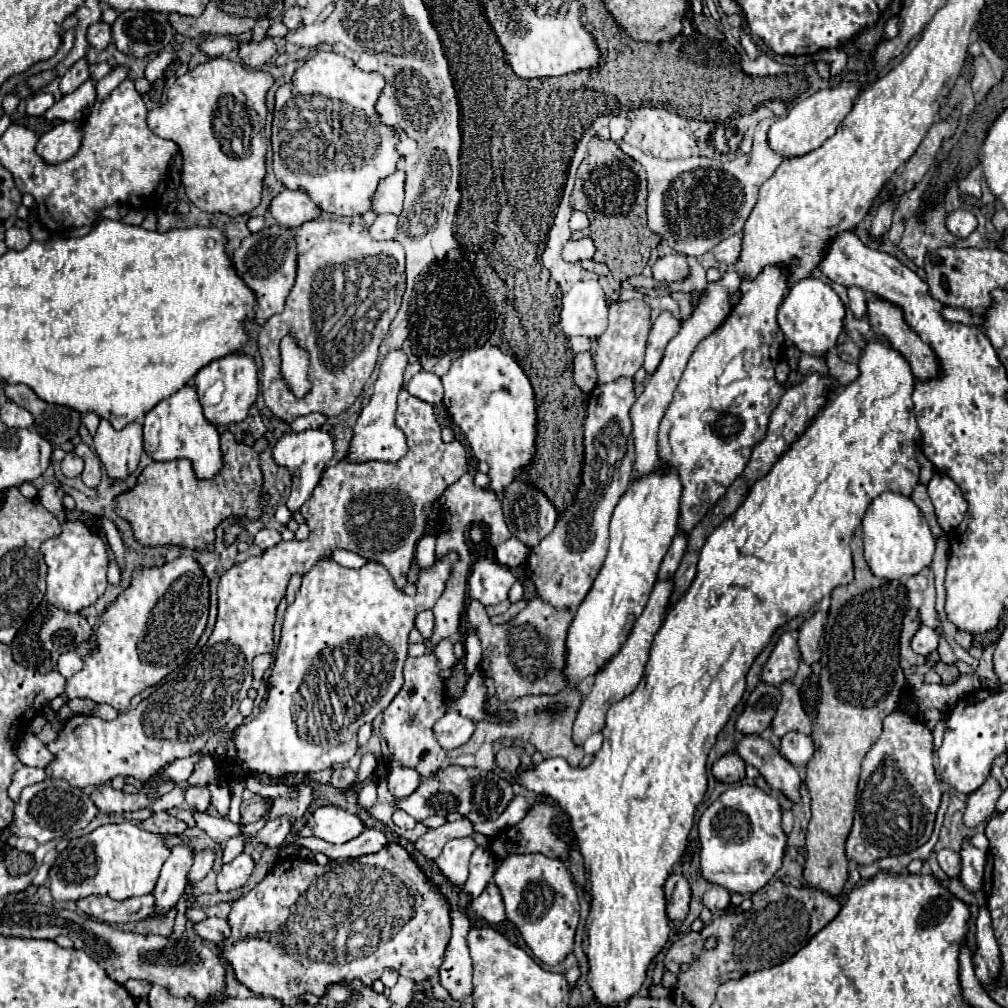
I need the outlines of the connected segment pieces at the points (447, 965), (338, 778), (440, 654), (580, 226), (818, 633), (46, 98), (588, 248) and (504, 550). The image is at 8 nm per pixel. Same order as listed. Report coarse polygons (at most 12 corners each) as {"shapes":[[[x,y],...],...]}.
{"shapes":[[[450,908],[452,938],[440,966],[440,984],[456,998],[472,996],[470,922]],[[348,766],[332,768],[330,786],[348,788],[356,772]],[[442,640],[436,648],[440,668],[454,666],[450,640]],[[580,210],[572,212],[570,230],[584,230],[590,220]],[[816,612],[798,632],[802,660],[820,660],[826,614]],[[42,92],[28,100],[26,112],[42,116],[54,96]],[[590,238],[570,240],[562,248],[566,262],[594,256]],[[516,536],[494,548],[502,566],[520,566],[532,548]]]}

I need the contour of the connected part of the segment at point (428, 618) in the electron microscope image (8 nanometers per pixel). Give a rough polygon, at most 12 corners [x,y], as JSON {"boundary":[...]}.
{"boundary":[[420,612],[414,620],[416,630],[428,640],[434,630],[434,614]]}

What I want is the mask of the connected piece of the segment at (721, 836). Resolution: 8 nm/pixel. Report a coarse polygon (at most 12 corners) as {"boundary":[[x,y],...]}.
{"boundary":[[742,784],[700,816],[700,872],[754,894],[782,866],[776,798]]}

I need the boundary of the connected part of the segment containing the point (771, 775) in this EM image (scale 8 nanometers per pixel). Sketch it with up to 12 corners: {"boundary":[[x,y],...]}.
{"boundary":[[744,736],[740,758],[800,802],[798,770],[764,738]]}

